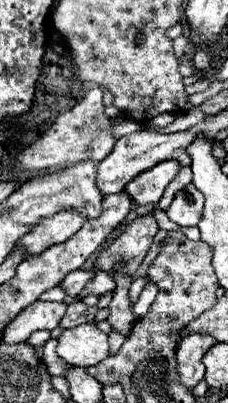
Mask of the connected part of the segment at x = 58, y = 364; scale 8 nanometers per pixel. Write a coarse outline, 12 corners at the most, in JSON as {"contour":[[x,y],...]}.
{"contour":[[58,341],[44,343],[44,363],[50,375],[64,377],[70,365],[58,357]]}

